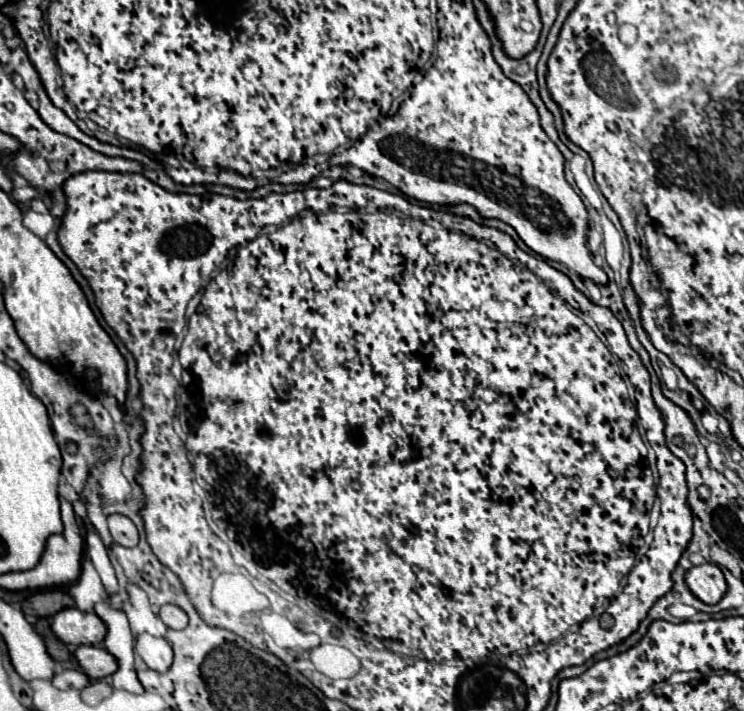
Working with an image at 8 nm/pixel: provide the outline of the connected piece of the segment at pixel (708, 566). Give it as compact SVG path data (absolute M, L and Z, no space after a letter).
M705 563L705 565L699 565L699 567L691 567L685 573L685 585L689 587L689 591L699 601L703 601L707 605L717 603L727 591L725 577L715 563Z

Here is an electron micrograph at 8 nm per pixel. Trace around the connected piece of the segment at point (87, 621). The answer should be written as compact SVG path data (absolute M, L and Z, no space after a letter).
M63 609L51 621L51 631L71 645L97 645L105 637L105 625L95 613Z

